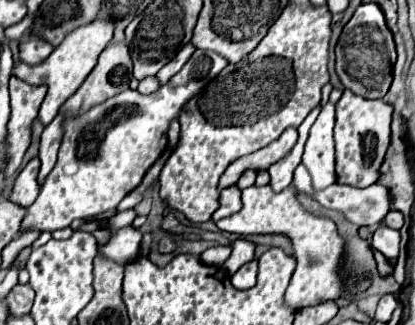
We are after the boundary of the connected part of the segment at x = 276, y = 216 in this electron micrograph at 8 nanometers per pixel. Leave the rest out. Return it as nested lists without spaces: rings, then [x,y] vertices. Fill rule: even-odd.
[[[265,185],[265,187],[249,187],[249,189],[243,189],[241,191],[241,199],[243,199],[243,209],[235,215],[229,215],[221,221],[217,221],[217,227],[221,231],[227,231],[227,233],[237,233],[237,235],[285,235],[289,237],[291,245],[293,245],[293,257],[297,261],[297,267],[293,271],[293,277],[291,277],[291,285],[285,293],[285,303],[295,307],[295,309],[301,309],[301,307],[307,307],[307,305],[315,305],[315,303],[323,303],[323,301],[335,301],[339,297],[343,297],[345,293],[349,295],[359,295],[363,293],[365,289],[371,287],[371,279],[373,275],[371,273],[359,273],[359,275],[347,275],[343,271],[343,257],[345,257],[345,239],[337,233],[337,227],[335,223],[329,219],[329,217],[321,217],[321,215],[315,215],[315,213],[309,213],[295,197],[295,191],[291,187],[283,189],[281,193],[275,193],[271,189],[271,185]]]

